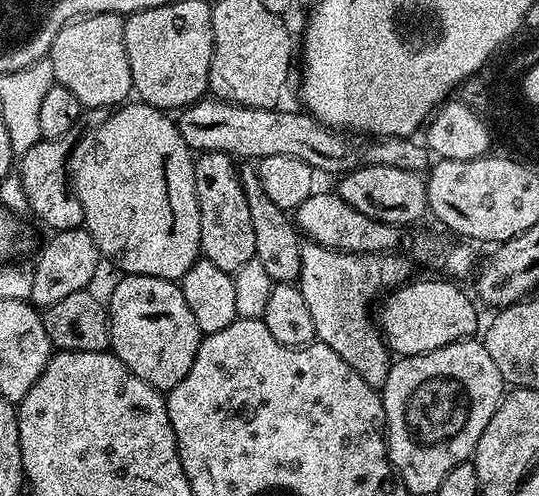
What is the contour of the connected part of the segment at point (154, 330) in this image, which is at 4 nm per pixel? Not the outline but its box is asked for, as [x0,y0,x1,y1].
[108,274,204,394]

